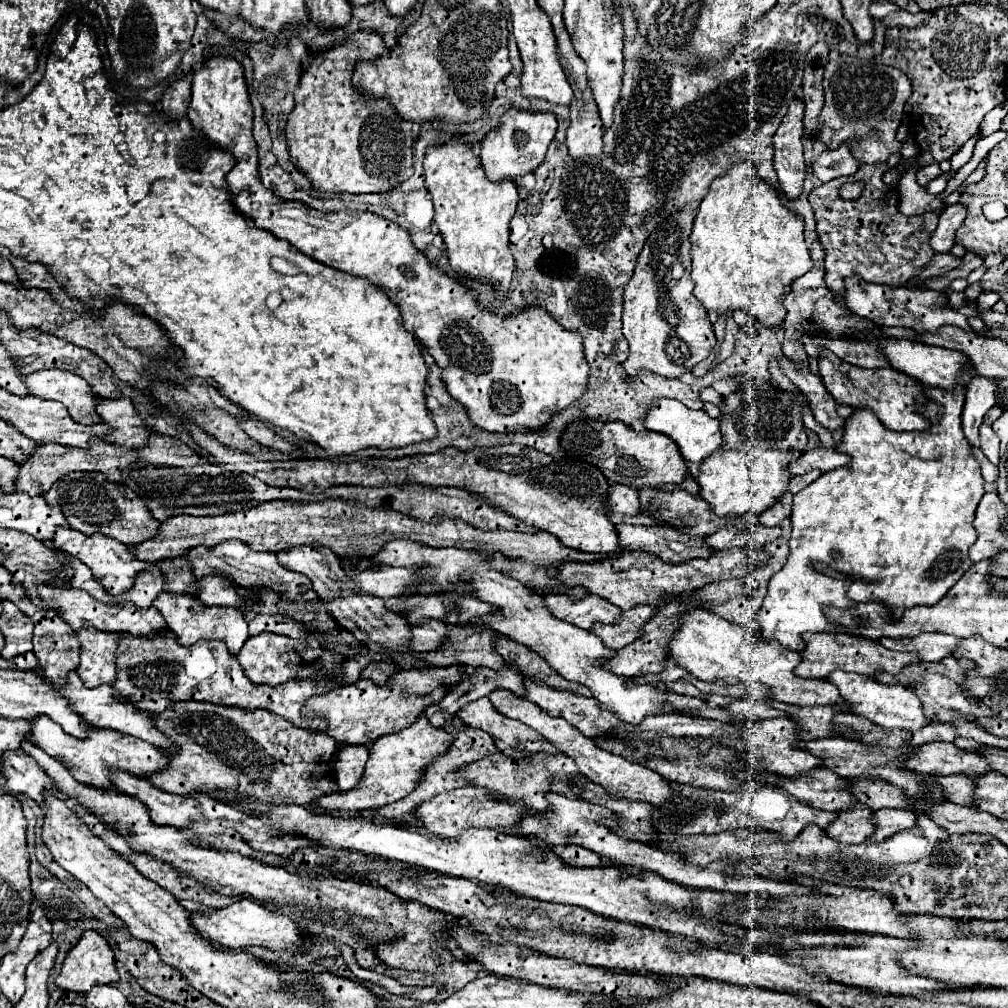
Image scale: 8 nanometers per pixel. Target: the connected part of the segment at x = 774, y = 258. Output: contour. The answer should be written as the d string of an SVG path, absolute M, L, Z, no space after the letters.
M750 160L734 164L724 176L718 176L700 202L694 218L694 230L690 236L692 244L692 280L694 296L704 304L708 312L730 314L736 308L744 308L750 316L762 324L776 328L784 322L784 296L792 282L812 268L808 246L804 242L804 220L796 212L788 210L776 190L760 178L756 164Z

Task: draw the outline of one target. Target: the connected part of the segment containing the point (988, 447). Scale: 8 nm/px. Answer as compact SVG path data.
M982 424L980 426L980 450L984 452L984 456L996 466L998 464L998 438L996 432L992 430L992 426Z

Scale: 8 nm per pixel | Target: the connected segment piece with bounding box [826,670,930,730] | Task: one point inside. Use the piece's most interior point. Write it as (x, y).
(896, 706)

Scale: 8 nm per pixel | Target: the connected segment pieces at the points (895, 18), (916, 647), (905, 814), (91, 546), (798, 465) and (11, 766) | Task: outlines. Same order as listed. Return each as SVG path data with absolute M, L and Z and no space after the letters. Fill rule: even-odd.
M900 10L900 12L892 12L892 14L888 14L886 18L882 18L882 24L884 24L886 28L894 28L894 26L914 28L914 26L922 24L924 18L930 18L932 14L934 14L932 10L930 10L930 12L918 12L918 14L910 14L910 12Z
M920 634L916 638L902 638L902 640L880 638L878 642L882 646L886 646L888 650L916 652L918 658L924 662L938 662L938 660L950 656L952 650L956 648L956 642L960 642L960 640L952 638L948 634Z
M878 810L872 814L872 824L876 828L870 838L872 842L880 842L896 832L912 828L916 824L916 814L910 810Z
M60 528L54 536L54 546L74 558L78 558L80 562L84 562L90 570L92 570L92 576L102 582L102 586L106 590L110 590L110 594L122 594L122 592L128 592L136 580L136 576L142 572L142 570L148 570L152 564L150 562L142 562L138 560L130 550L128 546L124 546L122 542L116 542L112 538L102 538L102 534L94 534L94 536L86 536L78 530L72 530L72 528Z
M814 448L804 452L796 462L788 464L788 470L792 476L802 476L814 468L818 468L820 472L830 472L836 468L842 468L850 462L850 458L846 454L840 454L836 448Z
M8 752L2 762L2 776L6 778L4 790L26 794L38 804L44 802L46 790L56 790L54 780L38 766L34 758L24 752Z

